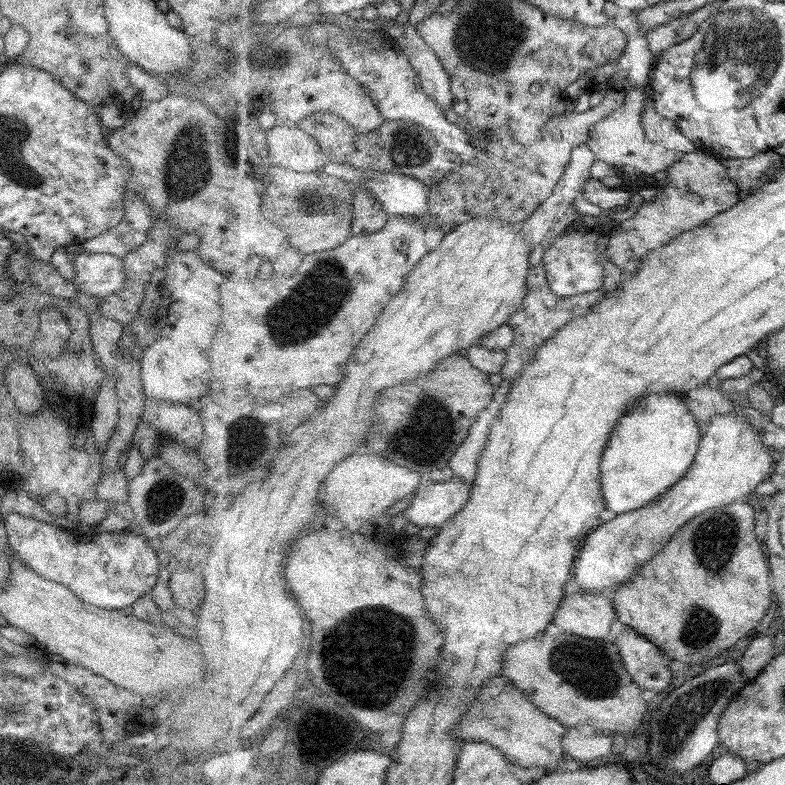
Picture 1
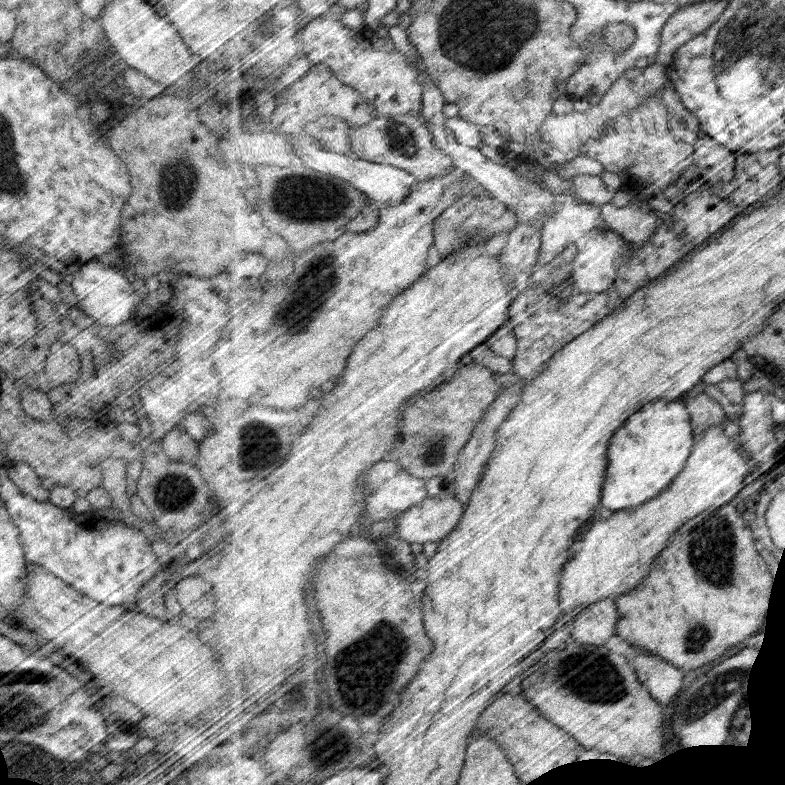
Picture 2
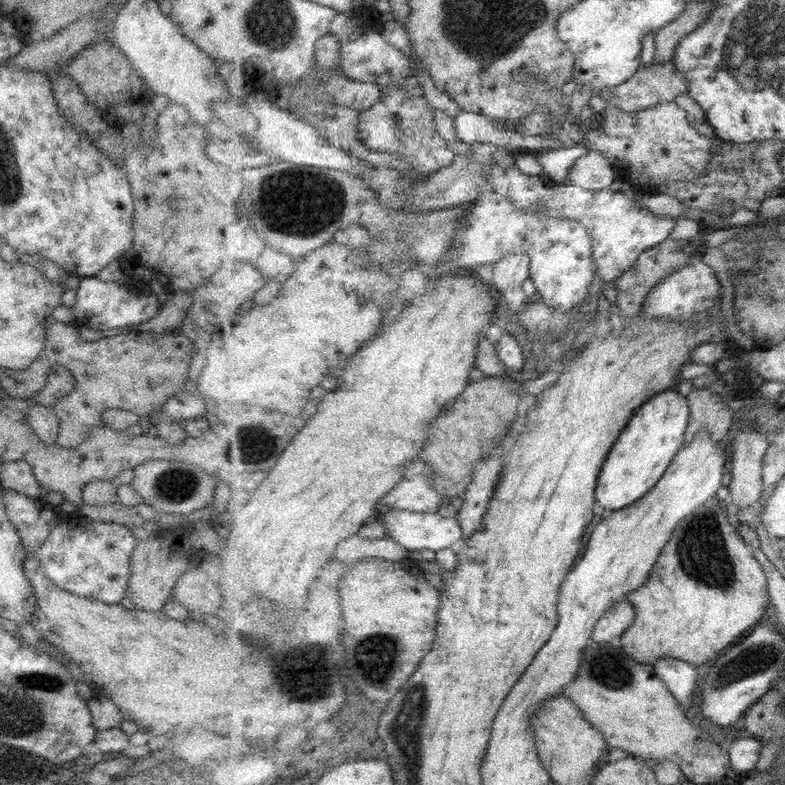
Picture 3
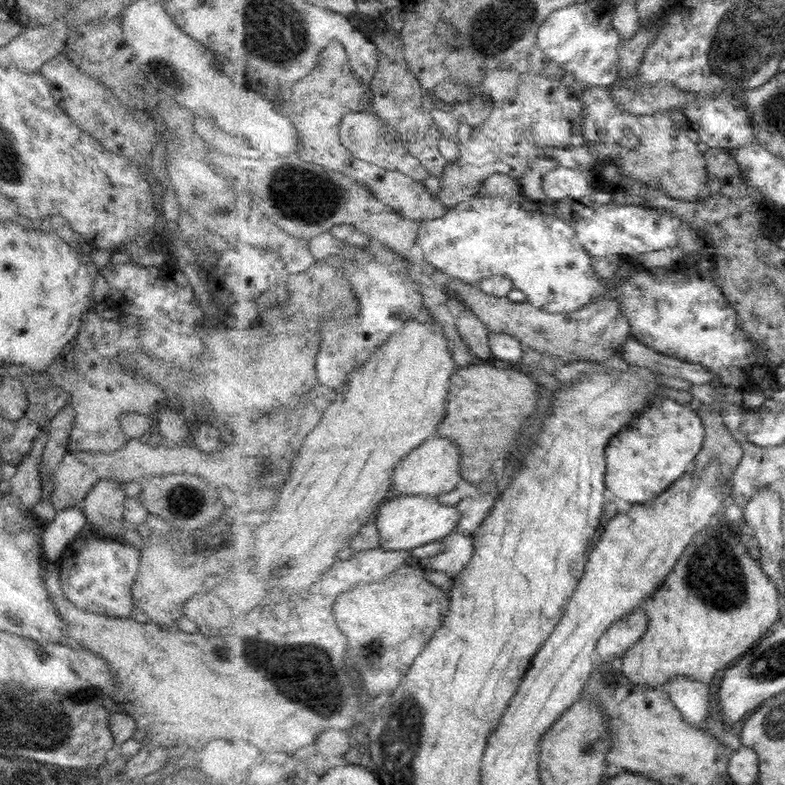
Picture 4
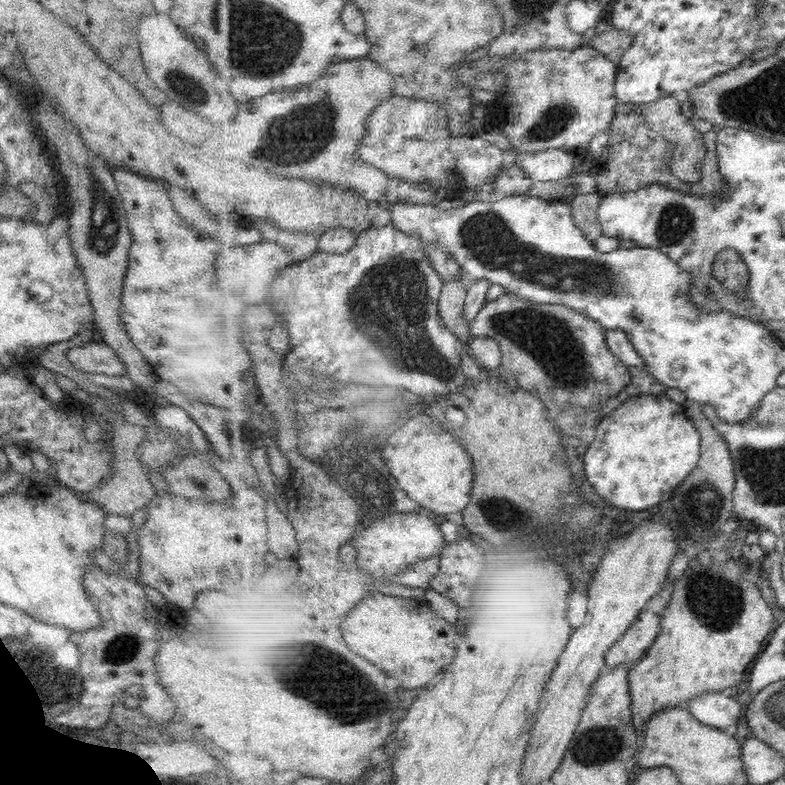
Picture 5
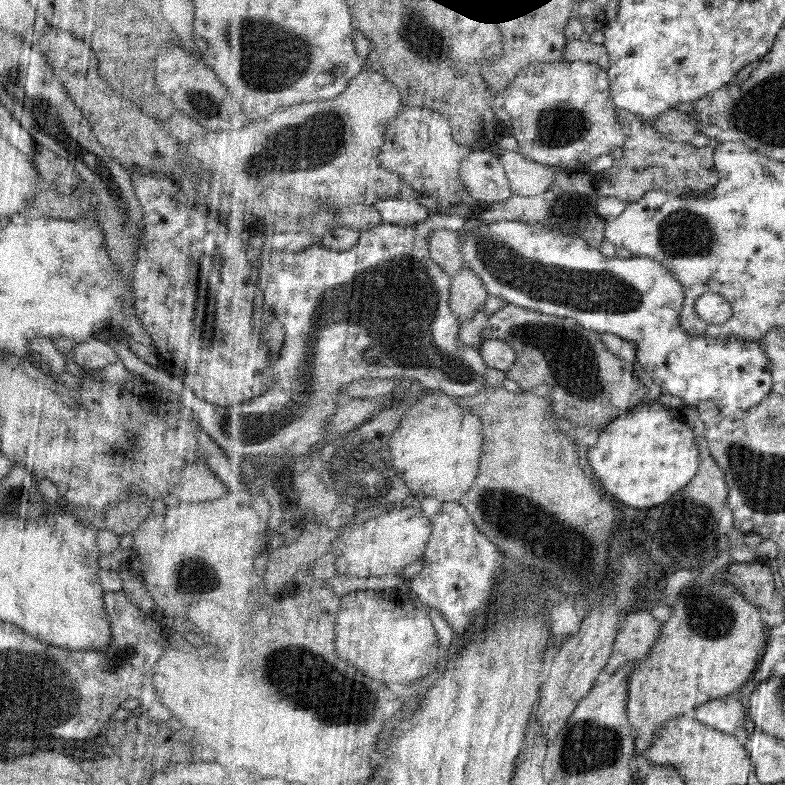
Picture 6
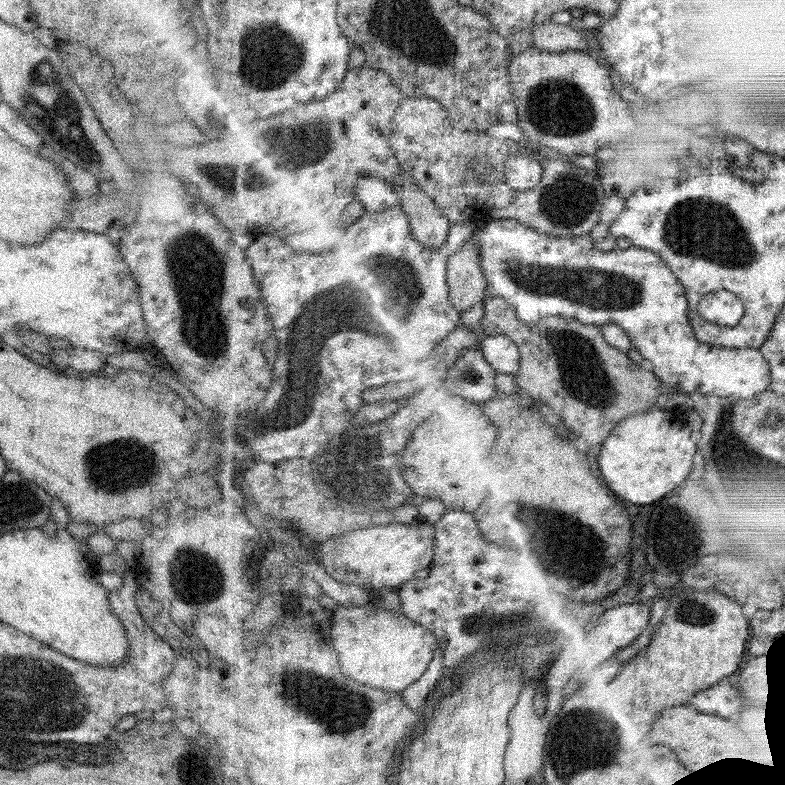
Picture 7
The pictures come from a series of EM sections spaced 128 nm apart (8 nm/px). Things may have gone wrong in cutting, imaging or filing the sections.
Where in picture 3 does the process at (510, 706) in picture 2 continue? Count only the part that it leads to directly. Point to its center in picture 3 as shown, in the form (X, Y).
(570, 747)

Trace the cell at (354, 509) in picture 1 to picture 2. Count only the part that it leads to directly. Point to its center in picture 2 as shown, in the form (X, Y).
(393, 490)

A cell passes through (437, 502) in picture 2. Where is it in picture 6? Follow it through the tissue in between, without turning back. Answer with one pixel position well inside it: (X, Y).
(384, 546)

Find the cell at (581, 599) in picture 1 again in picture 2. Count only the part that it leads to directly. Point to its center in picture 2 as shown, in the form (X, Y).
(598, 624)

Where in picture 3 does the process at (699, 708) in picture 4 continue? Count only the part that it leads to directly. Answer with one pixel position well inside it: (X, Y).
(682, 678)

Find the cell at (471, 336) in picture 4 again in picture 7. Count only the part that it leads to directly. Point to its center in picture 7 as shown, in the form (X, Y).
(469, 285)

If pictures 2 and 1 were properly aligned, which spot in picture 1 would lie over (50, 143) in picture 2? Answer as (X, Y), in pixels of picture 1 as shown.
(63, 142)

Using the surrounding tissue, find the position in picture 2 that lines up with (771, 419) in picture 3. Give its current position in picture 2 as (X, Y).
(779, 435)

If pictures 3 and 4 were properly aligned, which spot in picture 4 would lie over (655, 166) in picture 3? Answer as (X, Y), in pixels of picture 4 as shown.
(642, 176)

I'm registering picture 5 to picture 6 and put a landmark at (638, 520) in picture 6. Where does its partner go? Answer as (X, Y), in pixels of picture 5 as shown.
(642, 520)

